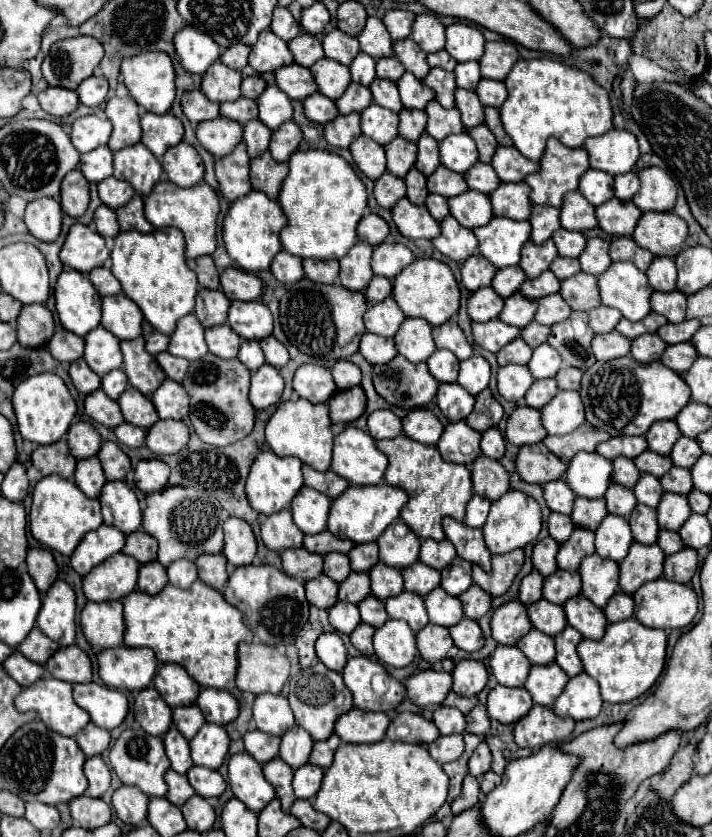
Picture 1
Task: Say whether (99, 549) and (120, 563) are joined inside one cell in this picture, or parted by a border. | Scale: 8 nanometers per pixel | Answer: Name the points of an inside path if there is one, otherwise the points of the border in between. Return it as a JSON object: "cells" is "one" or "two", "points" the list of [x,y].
{"cells":"two","points":[[83,576],[89,574],[95,566],[101,565],[101,562],[104,562],[107,558],[113,557],[113,554],[118,554],[122,551]]}

